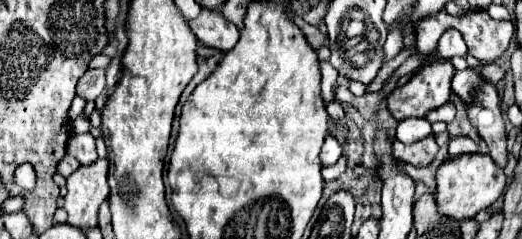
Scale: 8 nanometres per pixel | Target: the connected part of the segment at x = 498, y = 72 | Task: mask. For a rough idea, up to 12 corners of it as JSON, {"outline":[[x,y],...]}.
{"outline":[[485,64],[481,74],[499,82],[505,72],[495,64]]}

